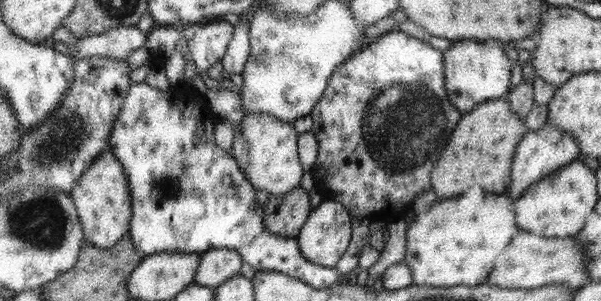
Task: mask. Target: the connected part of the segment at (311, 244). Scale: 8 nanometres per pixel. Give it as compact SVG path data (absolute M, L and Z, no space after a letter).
M323 200L309 214L309 218L301 228L296 240L300 244L300 250L304 254L305 260L321 265L323 268L333 269L351 242L351 216L349 216L348 210L339 202Z

